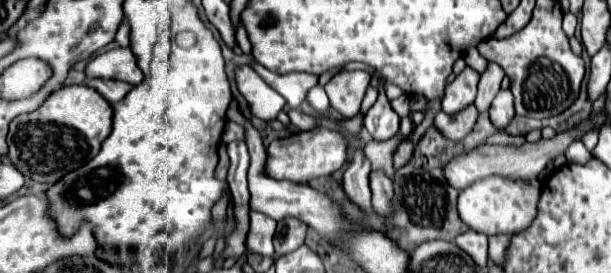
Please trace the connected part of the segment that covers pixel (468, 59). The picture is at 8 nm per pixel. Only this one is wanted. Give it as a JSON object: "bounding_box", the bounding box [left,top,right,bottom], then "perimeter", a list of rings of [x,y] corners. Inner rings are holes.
{"bounding_box":[463,47,487,71],"perimeter":[[[471,47],[471,49],[467,49],[465,51],[465,55],[463,55],[463,59],[465,59],[465,63],[469,65],[469,67],[475,67],[475,71],[483,71],[483,67],[487,65],[487,61],[479,55],[479,51],[475,49],[475,47]]]}

